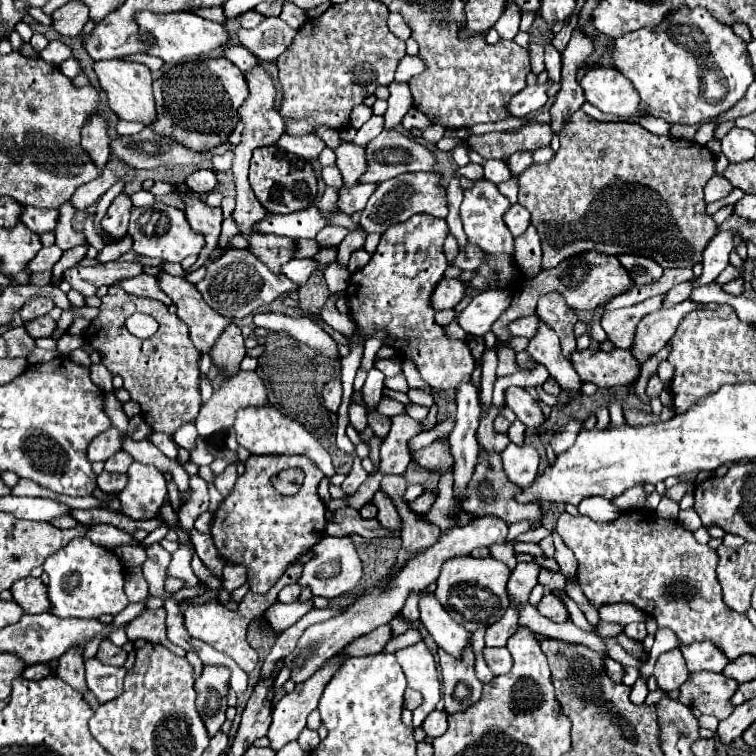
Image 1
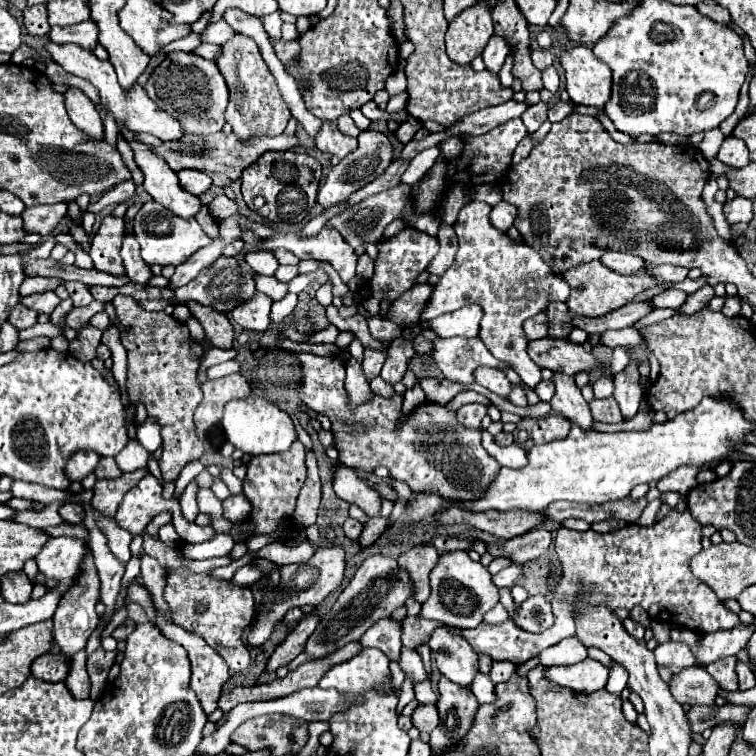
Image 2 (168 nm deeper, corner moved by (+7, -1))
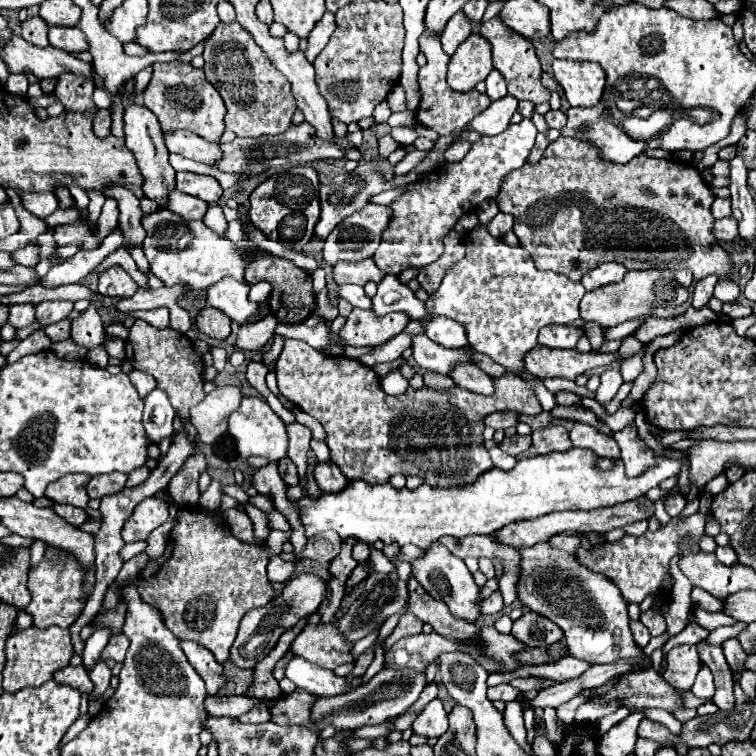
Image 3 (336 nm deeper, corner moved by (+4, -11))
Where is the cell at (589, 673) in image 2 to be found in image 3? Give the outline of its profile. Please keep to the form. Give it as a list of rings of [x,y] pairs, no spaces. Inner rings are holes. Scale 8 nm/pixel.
[[[513,678],[509,684],[513,684],[513,688],[517,688],[519,692],[539,690],[541,688],[541,682],[539,680],[533,680],[533,678]]]

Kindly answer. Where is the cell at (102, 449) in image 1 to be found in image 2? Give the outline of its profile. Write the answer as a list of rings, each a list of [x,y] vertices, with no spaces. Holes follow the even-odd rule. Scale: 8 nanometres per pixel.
[[[76,452],[68,464],[66,464],[66,474],[70,480],[82,480],[86,478],[90,472],[94,472],[94,466],[98,464],[100,454],[94,452]]]

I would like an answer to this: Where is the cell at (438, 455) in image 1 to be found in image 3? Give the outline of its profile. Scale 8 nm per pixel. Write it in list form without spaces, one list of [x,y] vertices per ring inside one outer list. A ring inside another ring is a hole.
[[[285,338],[283,352],[277,360],[277,382],[279,392],[291,400],[299,410],[307,412],[315,420],[321,422],[327,434],[327,446],[331,452],[331,460],[341,468],[341,472],[349,480],[363,480],[369,484],[383,484],[389,482],[393,474],[405,476],[421,476],[425,484],[433,484],[437,488],[459,488],[473,484],[477,476],[493,468],[487,448],[483,446],[483,418],[497,410],[517,410],[521,414],[539,414],[543,412],[533,388],[519,376],[505,372],[499,378],[493,378],[495,392],[493,396],[481,396],[469,392],[465,388],[451,388],[451,390],[433,390],[433,388],[407,388],[399,396],[389,396],[381,388],[379,376],[365,368],[359,360],[351,360],[347,356],[327,356],[319,350],[311,348],[303,340]]]

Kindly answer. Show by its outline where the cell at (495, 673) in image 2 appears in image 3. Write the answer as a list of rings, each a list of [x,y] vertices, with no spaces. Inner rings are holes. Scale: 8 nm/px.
[[[499,684],[499,686],[495,686],[495,688],[489,688],[487,690],[487,696],[489,696],[489,700],[503,700],[503,702],[511,702],[511,700],[515,700],[517,696],[519,696],[519,690],[515,690],[513,686],[509,686],[509,684]]]

